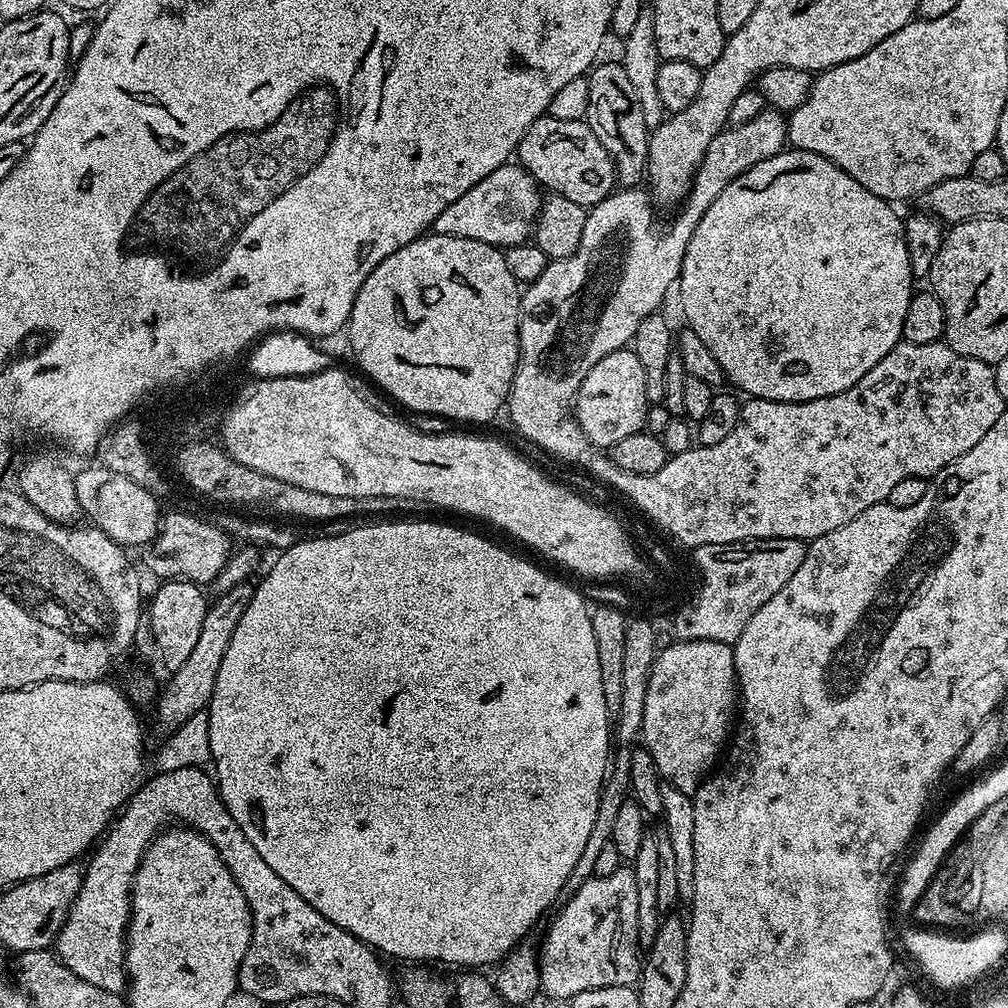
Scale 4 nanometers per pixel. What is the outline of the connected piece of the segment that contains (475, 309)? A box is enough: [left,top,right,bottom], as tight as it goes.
[346,234,521,424]

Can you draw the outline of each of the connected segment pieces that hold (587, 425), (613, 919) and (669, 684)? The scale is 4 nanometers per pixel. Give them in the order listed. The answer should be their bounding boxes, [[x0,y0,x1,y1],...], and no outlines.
[[574,348,650,450],[538,866,642,1002],[642,640,738,797]]

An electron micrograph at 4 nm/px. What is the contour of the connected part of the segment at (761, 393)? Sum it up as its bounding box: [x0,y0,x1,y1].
[678,148,914,404]

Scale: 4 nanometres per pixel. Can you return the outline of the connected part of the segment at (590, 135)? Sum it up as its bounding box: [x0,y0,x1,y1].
[518,114,618,209]

